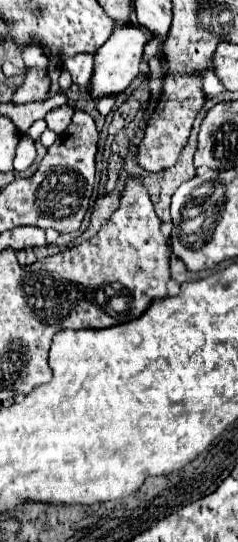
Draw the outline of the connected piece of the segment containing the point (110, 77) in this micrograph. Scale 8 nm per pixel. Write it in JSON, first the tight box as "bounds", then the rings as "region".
{"bounds":[90,23,150,97],"region":[[[118,23],[110,39],[98,49],[94,55],[94,77],[90,81],[90,89],[94,97],[104,97],[104,95],[116,95],[124,91],[140,73],[140,63],[142,63],[142,53],[144,45],[150,39],[150,29],[138,25],[138,23]]]}

